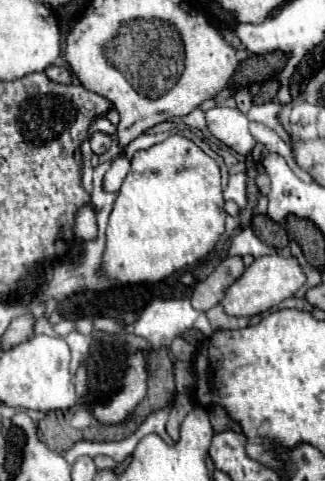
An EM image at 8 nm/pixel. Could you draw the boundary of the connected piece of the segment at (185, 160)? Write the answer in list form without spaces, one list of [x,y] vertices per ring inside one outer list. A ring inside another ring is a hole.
[[[181,131],[151,134],[161,144],[133,154],[131,174],[125,176],[113,204],[103,272],[121,284],[153,284],[175,270],[193,266],[215,248],[225,232],[227,214],[223,212],[219,166],[191,140],[177,133]]]

